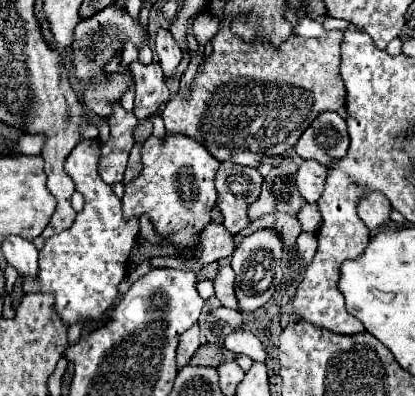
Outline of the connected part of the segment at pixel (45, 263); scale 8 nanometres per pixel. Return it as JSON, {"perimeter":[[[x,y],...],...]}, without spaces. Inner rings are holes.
{"perimeter":[[[85,140],[73,148],[65,162],[67,174],[73,178],[77,192],[85,196],[85,208],[77,214],[77,220],[73,226],[57,236],[47,238],[45,248],[39,252],[39,280],[27,280],[23,282],[23,292],[33,294],[33,292],[53,292],[55,294],[55,310],[59,312],[61,320],[71,326],[75,322],[99,322],[103,314],[115,304],[119,296],[119,282],[123,280],[127,272],[127,260],[133,250],[135,238],[139,234],[139,222],[137,218],[125,220],[121,214],[121,200],[113,194],[111,186],[105,184],[99,178],[97,172],[97,162],[99,162],[99,142],[97,140]]]}

